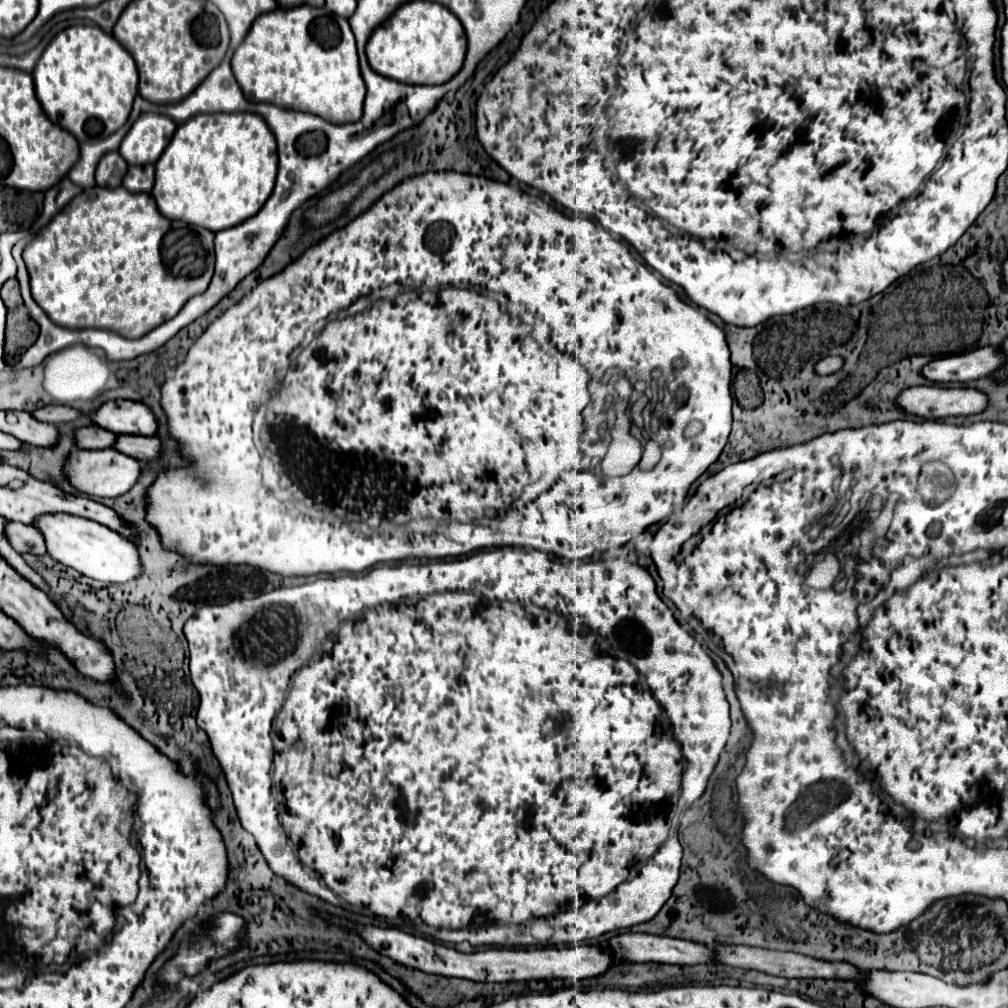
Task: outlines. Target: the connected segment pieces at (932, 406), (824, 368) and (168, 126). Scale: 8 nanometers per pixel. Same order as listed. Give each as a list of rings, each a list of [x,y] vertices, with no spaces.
[[[914,386],[900,394],[898,406],[928,420],[946,416],[970,416],[988,408],[988,396],[976,388]]]
[[[828,356],[824,360],[820,360],[820,364],[816,364],[816,372],[820,374],[832,374],[832,372],[838,372],[842,368],[844,360],[840,356]]]
[[[148,112],[140,116],[124,136],[120,154],[128,164],[154,164],[168,146],[174,130],[174,120]]]

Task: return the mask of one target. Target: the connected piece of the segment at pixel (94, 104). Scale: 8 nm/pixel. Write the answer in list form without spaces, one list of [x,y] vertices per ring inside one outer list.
[[[94,26],[62,30],[40,56],[32,78],[46,116],[78,142],[104,140],[124,126],[138,94],[138,72],[132,56],[114,36]]]

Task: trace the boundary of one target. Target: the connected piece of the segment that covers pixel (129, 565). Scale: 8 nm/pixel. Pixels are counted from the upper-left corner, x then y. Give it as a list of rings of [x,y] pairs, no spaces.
[[[58,512],[58,514],[38,516],[32,522],[32,526],[42,532],[48,556],[62,562],[64,566],[78,570],[84,576],[90,576],[94,580],[104,580],[104,582],[128,582],[142,572],[134,544],[128,542],[118,532],[110,530],[108,526],[96,524],[94,520]]]

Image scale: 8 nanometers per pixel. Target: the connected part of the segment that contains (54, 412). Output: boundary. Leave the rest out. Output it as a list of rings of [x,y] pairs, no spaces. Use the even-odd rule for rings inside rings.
[[[48,404],[42,408],[36,408],[30,412],[32,416],[36,416],[36,420],[40,422],[50,422],[50,424],[58,424],[58,422],[74,422],[80,414],[74,408],[68,406],[60,406],[60,404]]]

